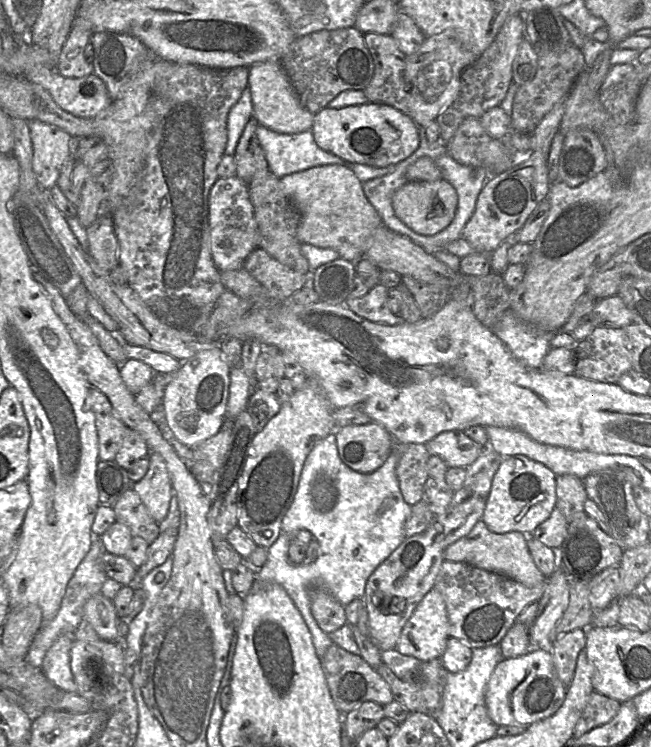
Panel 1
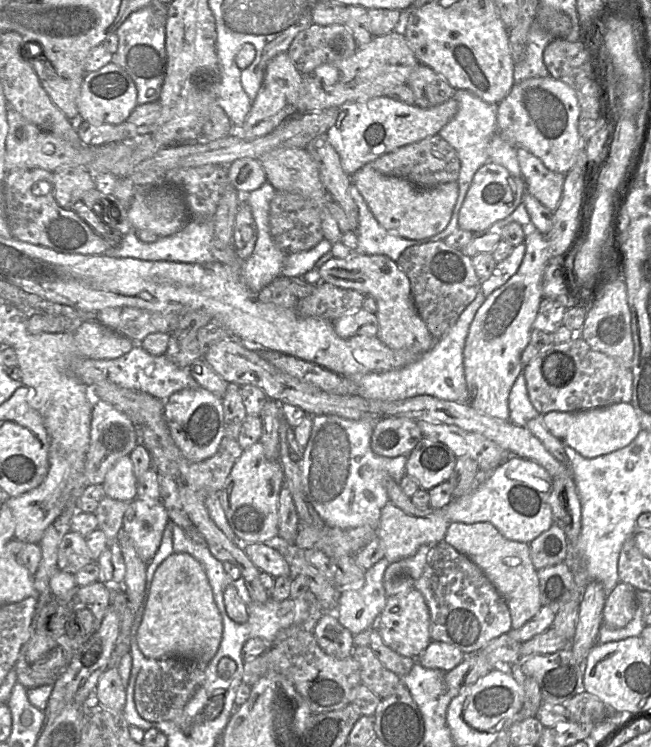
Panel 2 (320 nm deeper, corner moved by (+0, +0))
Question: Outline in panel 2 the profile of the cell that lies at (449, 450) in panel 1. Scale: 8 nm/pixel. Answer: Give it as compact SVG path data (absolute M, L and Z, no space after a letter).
M422 437L408 454L406 475L415 479L420 488L429 491L450 478L456 460L447 446Z

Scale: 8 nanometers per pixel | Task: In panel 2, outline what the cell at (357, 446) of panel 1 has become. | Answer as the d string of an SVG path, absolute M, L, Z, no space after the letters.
M384 417L374 424L371 448L377 455L395 458L408 455L422 437L415 420L406 417Z

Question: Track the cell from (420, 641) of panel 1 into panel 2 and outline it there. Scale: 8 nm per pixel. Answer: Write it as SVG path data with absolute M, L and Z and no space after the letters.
M411 588L409 591L388 596L375 627L385 644L404 657L417 658L425 651L432 639L430 636L430 613L420 591Z

